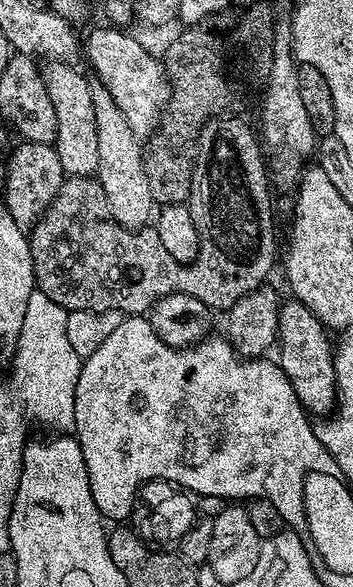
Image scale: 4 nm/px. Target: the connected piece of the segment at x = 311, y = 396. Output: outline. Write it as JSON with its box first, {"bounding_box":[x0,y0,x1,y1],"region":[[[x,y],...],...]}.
{"bounding_box":[275,298,337,418],"region":[[[289,298],[278,310],[278,332],[275,343],[276,359],[283,374],[291,382],[306,413],[317,418],[325,418],[337,407],[337,379],[335,378],[334,341],[329,341],[330,333],[319,318],[303,302]]]}

